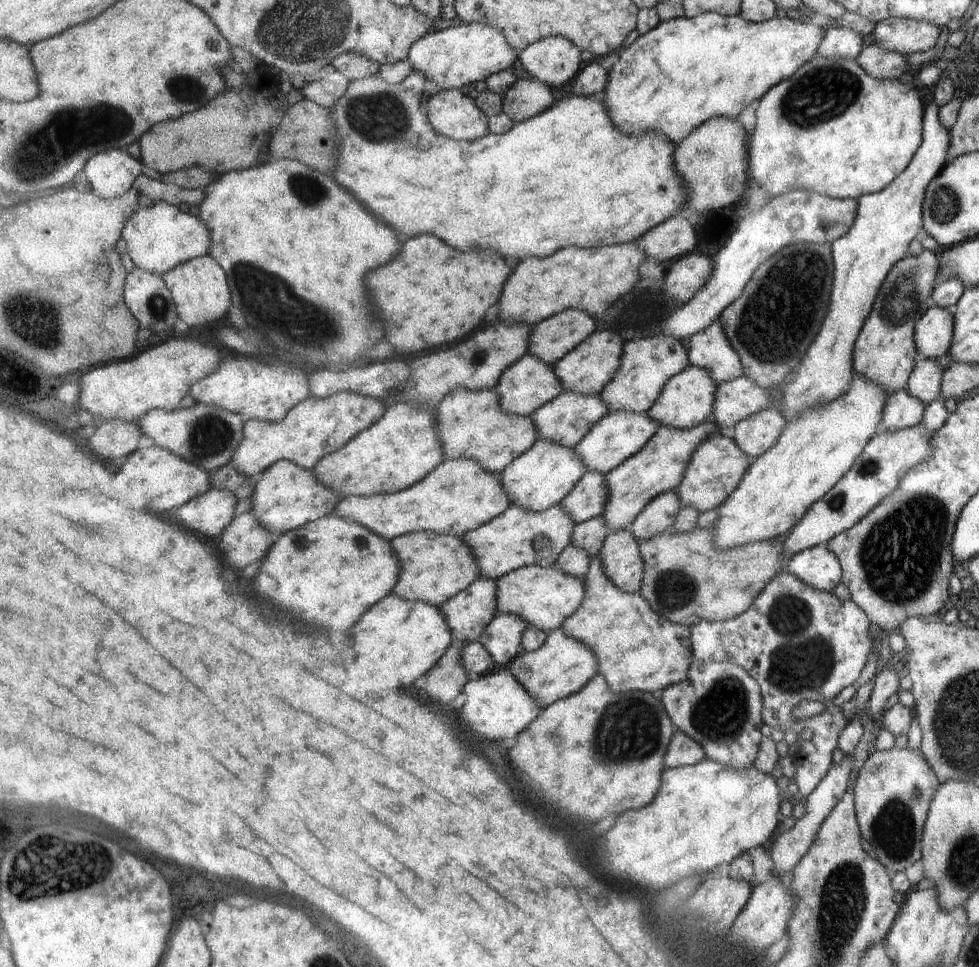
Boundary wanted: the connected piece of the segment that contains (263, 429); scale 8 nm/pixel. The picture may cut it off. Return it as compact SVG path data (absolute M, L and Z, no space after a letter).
M337 392L327 398L309 397L292 408L281 422L248 419L245 422L245 439L231 464L237 472L252 478L258 478L283 459L313 471L319 460L341 450L355 436L379 422L387 409L381 399L356 392Z

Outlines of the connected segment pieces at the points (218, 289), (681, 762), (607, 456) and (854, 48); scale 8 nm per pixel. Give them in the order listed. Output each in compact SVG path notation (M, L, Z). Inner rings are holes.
M207 254L201 258L179 264L169 272L162 274L165 284L171 290L179 318L191 328L213 326L225 318L227 310L233 308L230 280L222 265L214 256Z
M678 732L671 740L670 748L667 750L665 768L675 769L697 765L703 759L703 746L688 734Z
M610 411L605 418L598 420L591 432L573 447L573 452L587 466L589 472L609 475L621 464L641 453L643 448L658 434L661 424L647 413L632 411Z
M831 27L826 30L816 54L813 57L840 57L855 59L863 48L861 36L844 27Z

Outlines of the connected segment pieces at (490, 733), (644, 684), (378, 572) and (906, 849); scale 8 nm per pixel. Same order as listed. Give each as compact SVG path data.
M509 669L480 675L476 680L469 680L461 688L466 697L465 704L457 711L457 722L462 728L486 740L516 738L533 720L541 714L539 702L515 680Z
M599 555L592 557L584 581L587 586L585 602L561 628L567 636L583 642L595 653L599 660L599 673L607 678L611 692L658 694L664 688L687 680L695 659L690 626L675 624L657 614L641 594L617 588L607 576Z
M329 515L310 522L291 532L279 534L267 552L267 558L261 566L261 572L255 578L255 592L261 598L267 598L269 604L275 604L285 614L293 614L293 620L315 624L323 630L343 632L359 622L359 618L386 596L393 593L399 582L401 562L393 552L390 540L377 536L369 528L351 522L346 518Z
M897 748L874 751L857 772L853 786L853 806L859 836L873 848L875 860L892 875L904 871L921 858L920 840L937 779L919 749Z

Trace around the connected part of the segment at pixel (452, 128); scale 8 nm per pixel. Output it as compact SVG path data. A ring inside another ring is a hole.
M457 89L435 90L427 97L427 115L436 132L455 140L473 141L490 134L488 116L476 99Z

